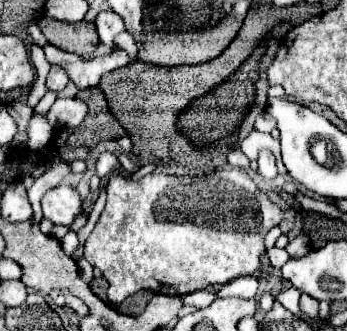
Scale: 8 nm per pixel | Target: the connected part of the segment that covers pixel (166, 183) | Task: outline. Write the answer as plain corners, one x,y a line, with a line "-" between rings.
223,167
203,177
171,177
159,173
139,181
127,181
117,173
109,177
107,205
85,243
85,259
109,281
109,301
115,305
141,289
161,293
169,287
175,295
185,295
259,271
265,233
279,225
281,217
281,209
243,169

